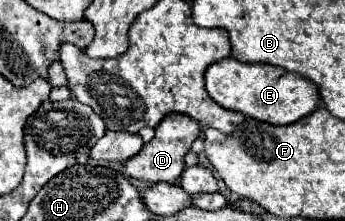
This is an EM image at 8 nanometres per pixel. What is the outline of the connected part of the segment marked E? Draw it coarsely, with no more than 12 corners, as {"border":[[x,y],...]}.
{"border":[[271,64],[205,70],[223,108],[277,126],[319,104],[315,84]]}

